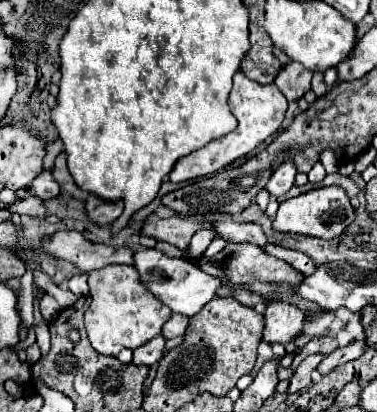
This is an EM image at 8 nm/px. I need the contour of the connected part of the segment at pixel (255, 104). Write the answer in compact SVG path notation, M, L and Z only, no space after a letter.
M240 70L234 74L234 86L232 86L228 102L230 102L230 110L232 110L234 118L238 120L236 130L230 132L228 136L212 140L204 148L180 158L180 162L176 162L174 170L170 172L170 182L184 182L184 180L192 180L192 178L212 176L212 174L224 170L234 160L250 154L258 144L262 144L268 136L272 136L274 132L280 130L284 112L288 108L288 100L276 88L276 84L266 84L266 86L256 84L256 82L248 80Z

